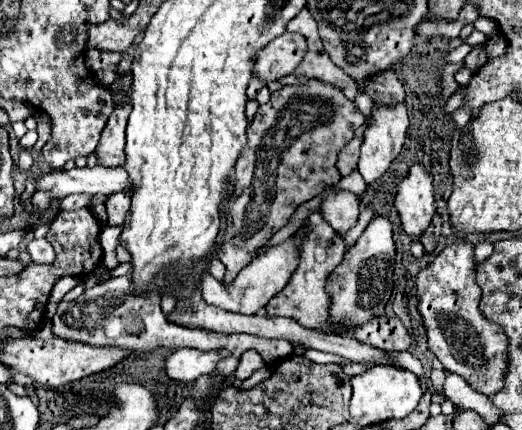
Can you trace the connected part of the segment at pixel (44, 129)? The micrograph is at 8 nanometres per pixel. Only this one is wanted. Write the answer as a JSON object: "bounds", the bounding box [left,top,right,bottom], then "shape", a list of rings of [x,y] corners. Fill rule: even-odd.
{"bounds":[34,116,52,152],"shape":[[[38,116],[38,118],[36,118],[36,122],[38,122],[38,128],[36,128],[36,130],[38,130],[38,142],[36,142],[34,150],[36,150],[36,152],[40,152],[40,150],[42,150],[42,144],[46,144],[46,142],[48,142],[52,120],[48,120],[48,116]]]}

